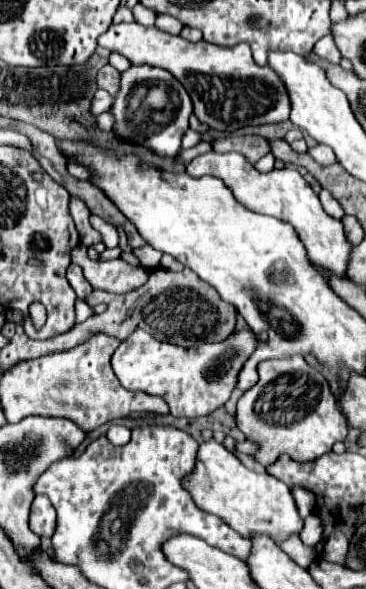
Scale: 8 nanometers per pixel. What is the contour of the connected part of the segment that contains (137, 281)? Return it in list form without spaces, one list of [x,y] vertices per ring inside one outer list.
[[[78,245],[72,251],[72,261],[82,267],[84,277],[94,289],[116,295],[124,295],[136,287],[142,287],[148,281],[148,275],[154,271],[154,267],[132,267],[120,257],[110,261],[92,261],[88,259],[84,245]]]

